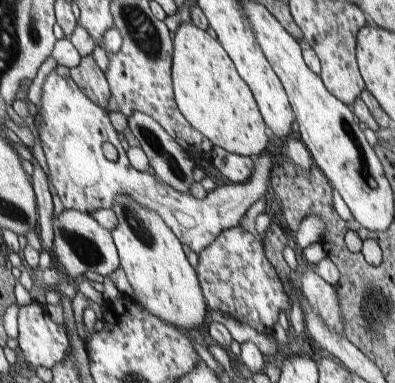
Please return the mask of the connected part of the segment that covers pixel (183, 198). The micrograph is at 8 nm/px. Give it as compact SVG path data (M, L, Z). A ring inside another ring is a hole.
M53 71L42 87L42 127L40 143L50 169L50 179L66 210L91 214L102 208L111 209L121 193L132 196L145 208L158 212L175 234L192 251L200 254L227 229L240 225L246 211L269 190L273 171L270 154L261 154L254 162L253 176L244 183L219 181L215 190L201 200L187 192L176 191L149 172L138 173L130 163L111 122L111 114L96 105L80 91L72 78L64 79ZM103 143L112 143L118 151L117 161L104 156Z

